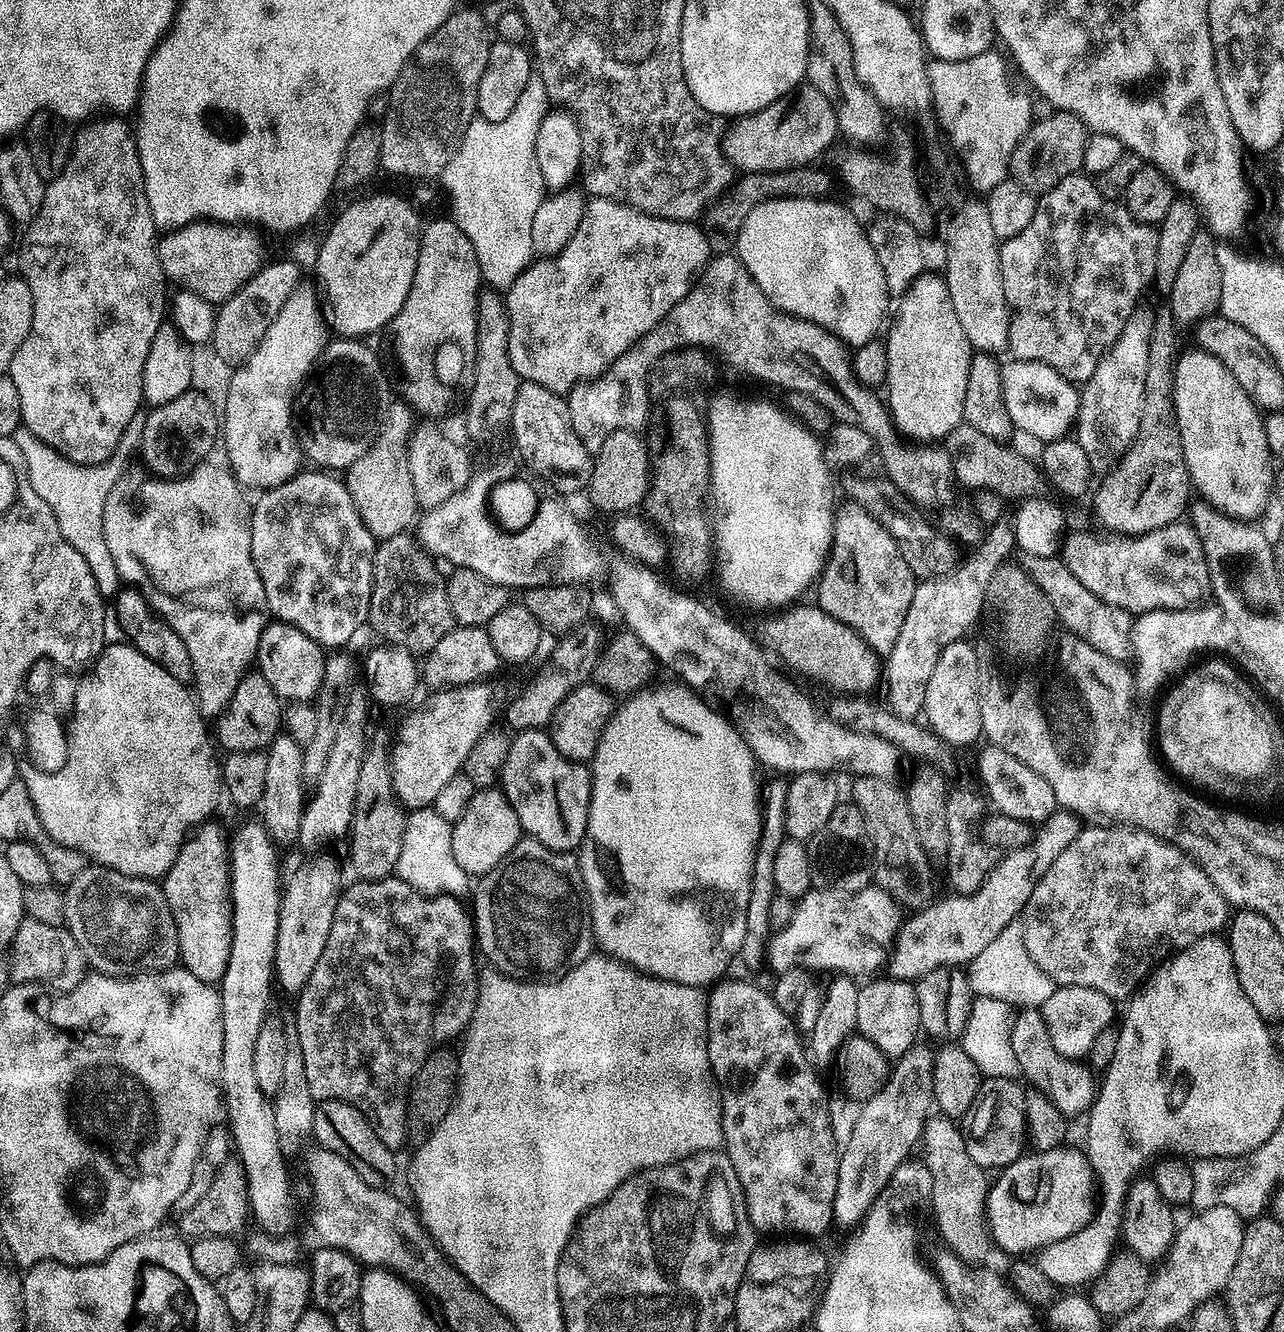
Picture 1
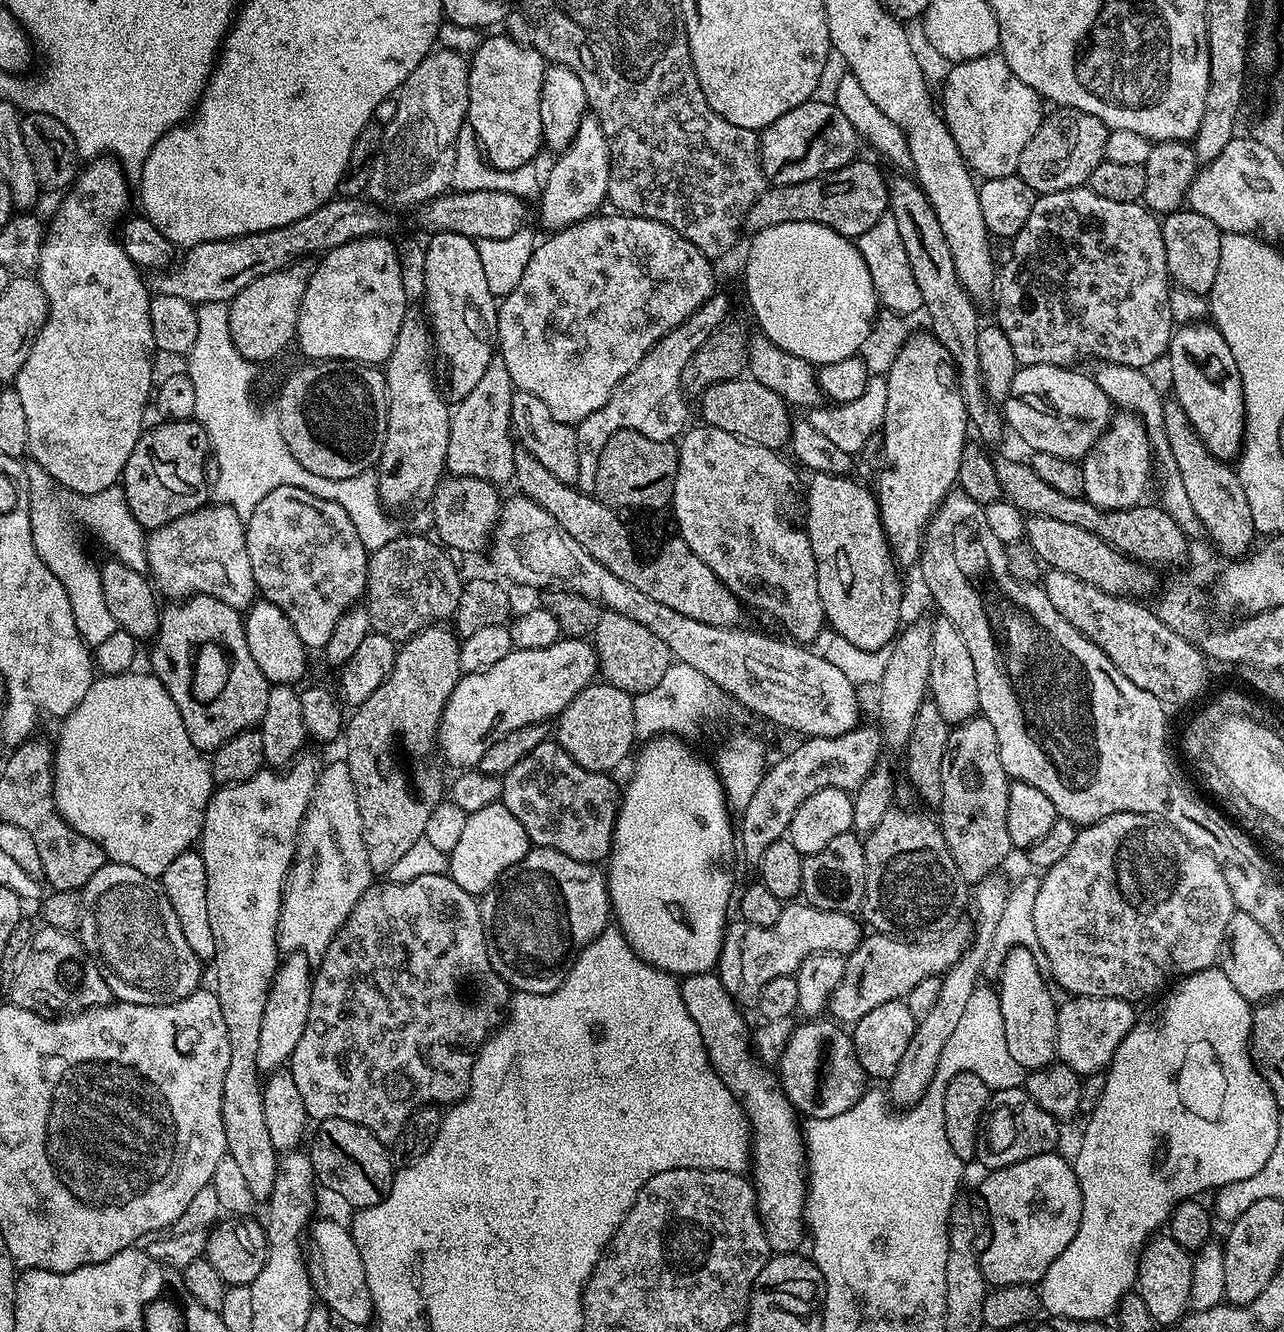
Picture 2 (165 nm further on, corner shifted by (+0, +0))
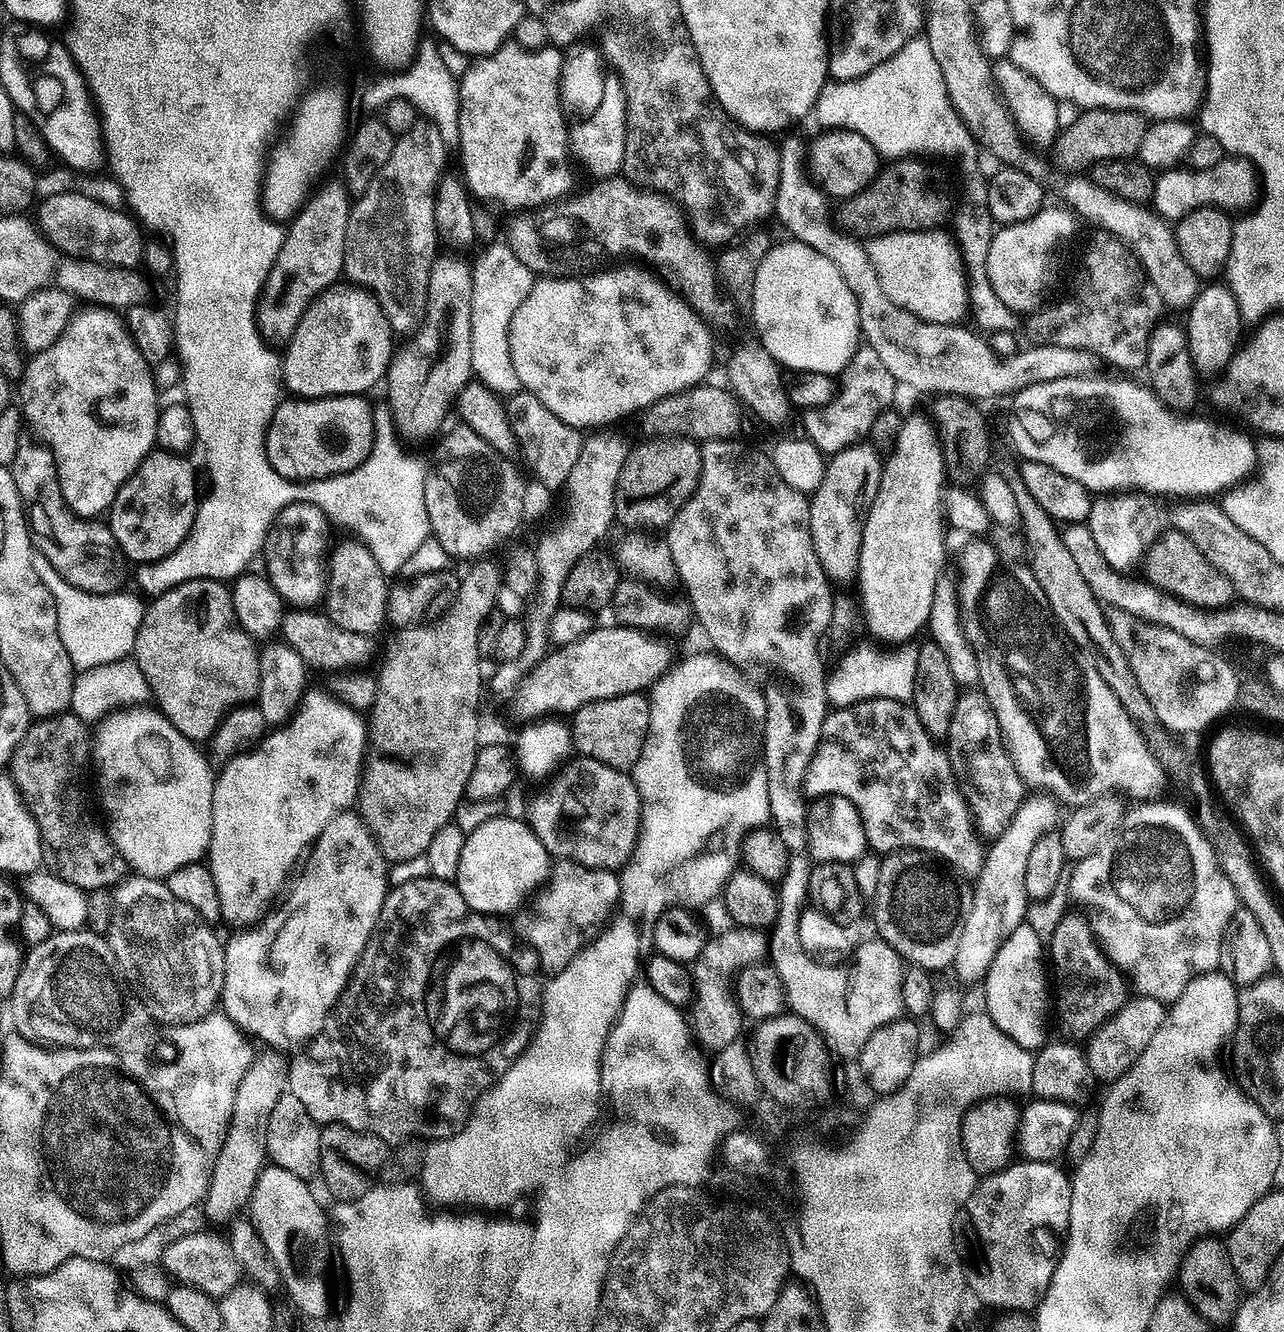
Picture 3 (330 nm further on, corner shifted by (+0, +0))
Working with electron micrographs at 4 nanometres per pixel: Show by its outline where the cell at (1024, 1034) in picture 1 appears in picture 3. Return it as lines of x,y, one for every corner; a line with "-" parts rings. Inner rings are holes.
1025,922
1013,930
1010,938
998,946
994,962
982,981
984,988
983,1011
1006,1034
1014,1038
1018,1046
1027,1052
1035,1053
1049,1043
1048,1020
1050,1024
1050,980
1046,975
1046,944
1040,936

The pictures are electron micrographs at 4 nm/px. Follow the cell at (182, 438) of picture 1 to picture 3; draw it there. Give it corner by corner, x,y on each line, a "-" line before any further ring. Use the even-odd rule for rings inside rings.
153,450
118,490
106,523
112,529
116,544
133,565
152,564
166,558
190,534
196,517
196,468
187,455

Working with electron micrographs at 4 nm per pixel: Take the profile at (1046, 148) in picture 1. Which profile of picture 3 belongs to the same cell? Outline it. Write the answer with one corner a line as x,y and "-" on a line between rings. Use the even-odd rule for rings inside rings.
1089,108
1081,111
1070,126
1060,130
1050,149
1052,160
1068,174
1084,174
1104,160
1127,160
1135,157
1142,146
1146,127
1139,112
1114,111
1113,108

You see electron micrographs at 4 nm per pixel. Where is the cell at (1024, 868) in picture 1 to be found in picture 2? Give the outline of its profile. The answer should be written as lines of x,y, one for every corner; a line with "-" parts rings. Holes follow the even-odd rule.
871,934
861,939
855,952
847,957
844,979
830,994
832,1012
841,1025
852,1026
882,1002
904,1000
927,976
940,976
960,960
962,944
952,936
928,940
925,944
911,944
911,939
896,934

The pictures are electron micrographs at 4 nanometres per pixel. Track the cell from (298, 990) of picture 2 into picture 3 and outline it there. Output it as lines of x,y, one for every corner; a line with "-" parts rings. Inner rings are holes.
264,1050
261,1056
259,1053
252,1057
252,1064
238,1086
227,1138
214,1164
208,1195
202,1201
202,1209
212,1220
231,1221
239,1213
236,1211
252,1199
252,1191
256,1189
260,1173
264,1171
268,1160
266,1138
270,1114
278,1098
282,1098
282,1094
288,1091
289,1063
289,1057
280,1050

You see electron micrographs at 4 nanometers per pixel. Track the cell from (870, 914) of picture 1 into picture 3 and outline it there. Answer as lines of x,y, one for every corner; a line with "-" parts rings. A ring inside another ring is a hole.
729,927
729,932
724,932
721,936
716,936
707,941
705,946
695,958
694,961
694,1000
691,1005
690,1024
694,1029
694,1039
701,1049
719,1050
730,1046
730,1042
741,1039
744,1024
746,1025
746,1017
740,1010
740,1004
736,1001
734,991
734,977
744,968
750,967
752,964
761,963
765,959
768,951
768,941
765,933
759,928
738,928

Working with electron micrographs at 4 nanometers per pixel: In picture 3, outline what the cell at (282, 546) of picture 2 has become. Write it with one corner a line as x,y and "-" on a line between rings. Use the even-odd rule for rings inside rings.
299,500
288,504
276,516
268,532
268,538
264,541
263,571
274,586
274,590
278,590
278,594
284,599
285,605
293,609
311,609
318,605
316,603
319,600
321,603
325,599
328,591
332,532
334,533
334,528
328,515
319,506
310,502

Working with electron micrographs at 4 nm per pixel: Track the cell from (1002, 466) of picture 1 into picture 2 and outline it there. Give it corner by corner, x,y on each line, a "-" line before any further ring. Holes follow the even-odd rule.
1008,460
998,468
1000,487
1003,495
1019,508
1021,513
1028,516
1045,516
1046,518
1058,518
1058,522
1066,522
1069,526
1082,526
1082,530
1090,530
1102,542
1106,542
1111,548
1117,548
1141,562
1153,562
1152,560
1169,560
1172,564
1180,564
1189,559
1189,537
1170,518
1170,514
1155,503
1141,503
1135,508
1099,508
1084,499
1083,496
1070,496
1058,494
1052,486
1046,486
1038,474
1034,474
1031,463
1019,464
1016,460

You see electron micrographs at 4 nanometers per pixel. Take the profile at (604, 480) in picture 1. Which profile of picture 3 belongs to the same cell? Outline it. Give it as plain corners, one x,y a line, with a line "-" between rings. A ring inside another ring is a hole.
657,436
655,438
645,439
645,444
640,444
629,451
626,462
622,466
622,474
618,474
618,482
614,490
614,506
616,507
616,520
619,523
625,524
625,529
628,530
649,530
648,528
660,528
660,530
667,529
668,523
676,517
678,510
682,510
682,506
694,494
694,490
700,481
700,471
702,470
702,458
700,457
700,444
694,440
687,440
685,436

